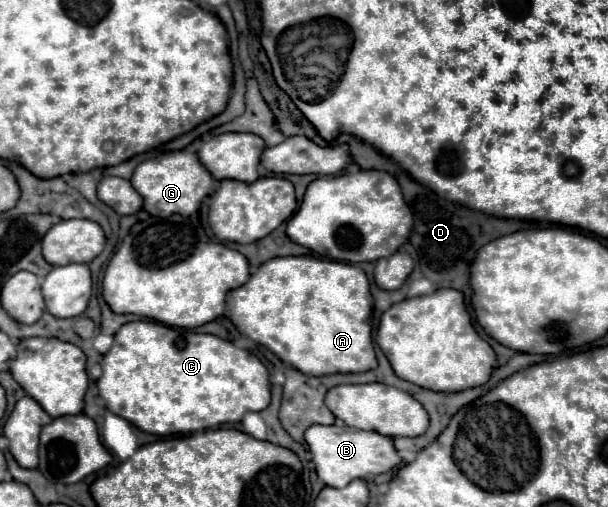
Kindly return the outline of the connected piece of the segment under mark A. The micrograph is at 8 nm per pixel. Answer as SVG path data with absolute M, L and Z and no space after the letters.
M287 256L267 260L257 268L247 284L231 290L226 296L224 316L235 324L241 334L269 348L275 356L279 356L279 360L297 368L305 376L327 376L377 368L369 324L371 306L373 298L369 292L369 280L359 266L315 256Z

